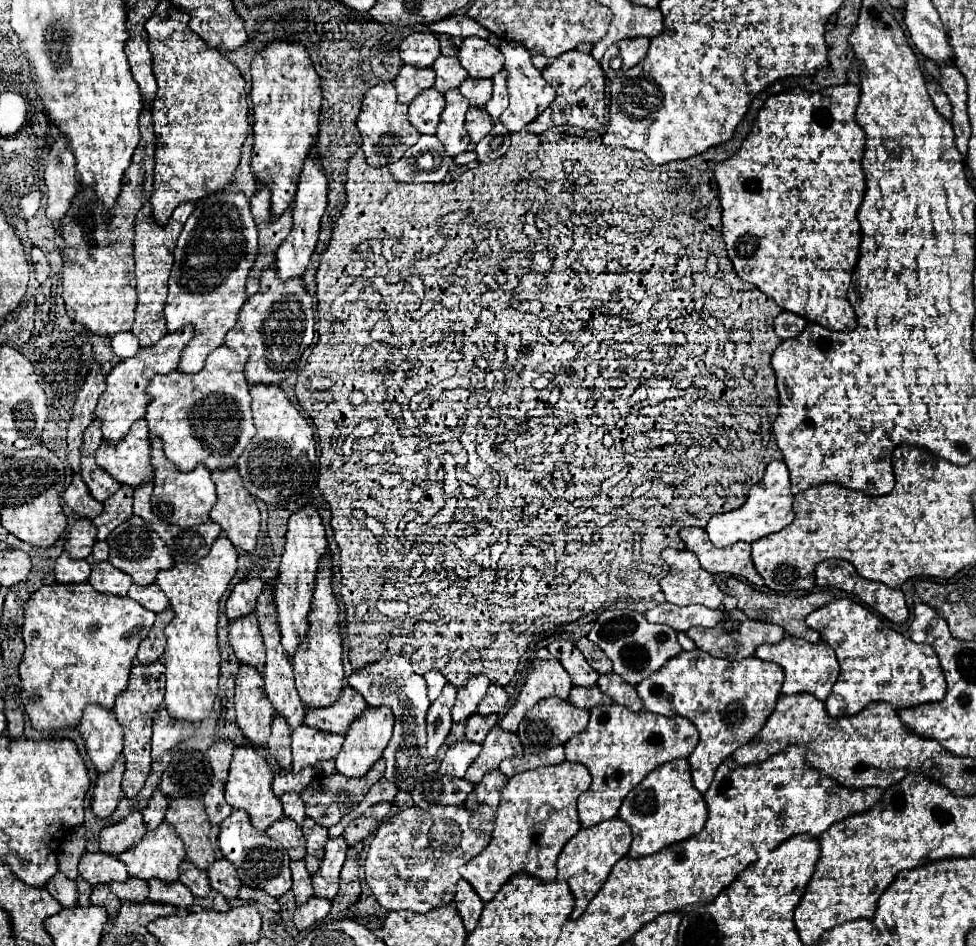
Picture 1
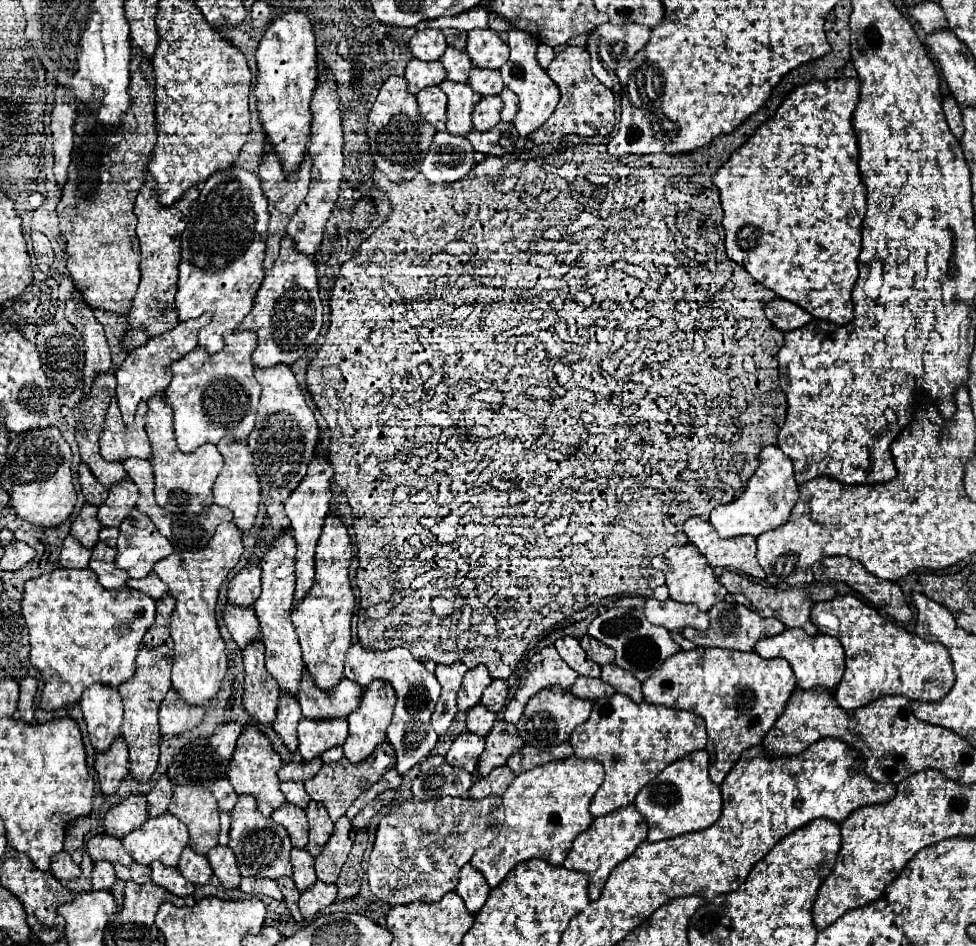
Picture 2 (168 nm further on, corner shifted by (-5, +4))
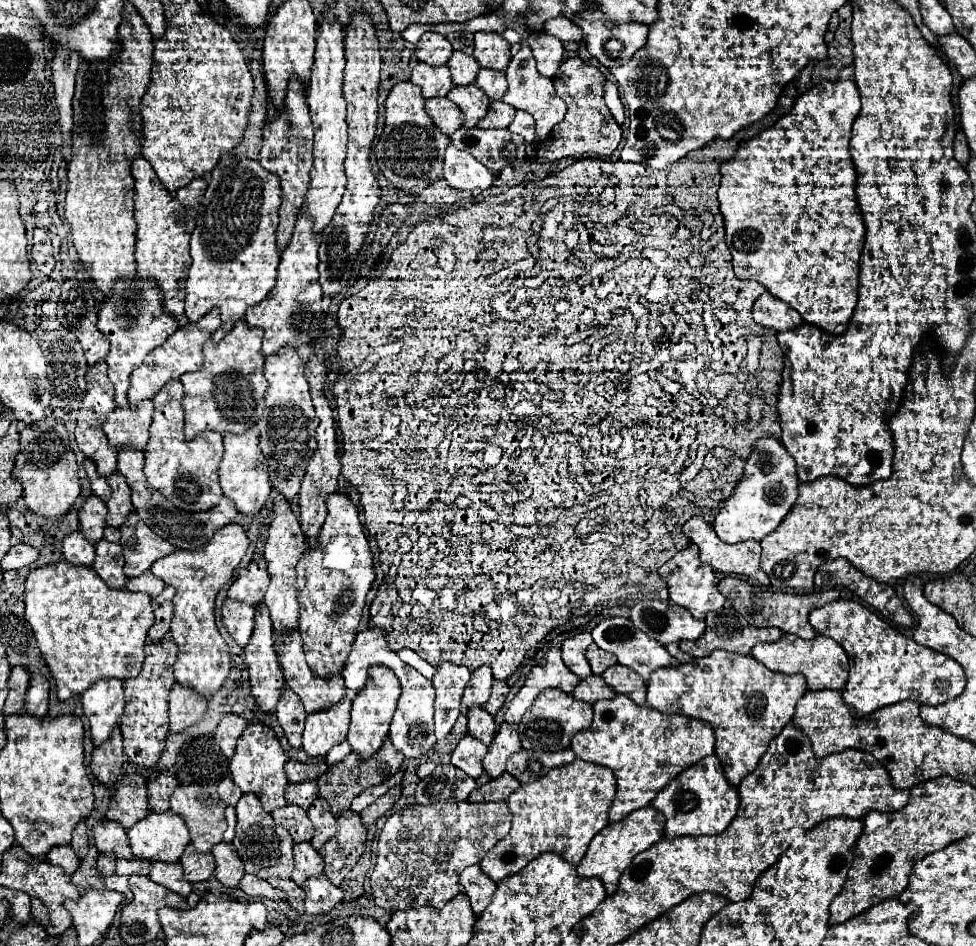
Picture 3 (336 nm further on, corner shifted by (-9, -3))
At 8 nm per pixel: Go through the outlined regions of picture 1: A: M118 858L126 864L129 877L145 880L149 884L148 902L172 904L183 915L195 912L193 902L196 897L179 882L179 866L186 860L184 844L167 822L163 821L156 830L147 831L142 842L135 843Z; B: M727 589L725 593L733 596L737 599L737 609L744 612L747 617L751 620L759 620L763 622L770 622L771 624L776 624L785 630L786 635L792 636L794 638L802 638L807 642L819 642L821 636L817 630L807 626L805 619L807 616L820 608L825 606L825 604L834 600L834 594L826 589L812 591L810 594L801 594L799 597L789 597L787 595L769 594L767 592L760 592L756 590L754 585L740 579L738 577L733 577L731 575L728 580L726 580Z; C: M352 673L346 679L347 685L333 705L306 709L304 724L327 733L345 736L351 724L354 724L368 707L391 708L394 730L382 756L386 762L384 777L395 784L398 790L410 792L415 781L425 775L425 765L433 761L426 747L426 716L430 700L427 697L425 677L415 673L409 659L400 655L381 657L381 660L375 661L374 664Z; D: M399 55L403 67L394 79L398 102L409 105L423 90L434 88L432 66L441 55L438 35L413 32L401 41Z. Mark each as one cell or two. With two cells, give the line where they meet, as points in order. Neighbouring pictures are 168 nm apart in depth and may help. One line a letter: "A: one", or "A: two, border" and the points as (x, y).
A: two, border (178, 881), (164, 883), (154, 878), (148, 883)
B: one
C: two, border (347, 684), (363, 698), (368, 706)
D: two, border (404, 64), (407, 63), (417, 68), (431, 67)

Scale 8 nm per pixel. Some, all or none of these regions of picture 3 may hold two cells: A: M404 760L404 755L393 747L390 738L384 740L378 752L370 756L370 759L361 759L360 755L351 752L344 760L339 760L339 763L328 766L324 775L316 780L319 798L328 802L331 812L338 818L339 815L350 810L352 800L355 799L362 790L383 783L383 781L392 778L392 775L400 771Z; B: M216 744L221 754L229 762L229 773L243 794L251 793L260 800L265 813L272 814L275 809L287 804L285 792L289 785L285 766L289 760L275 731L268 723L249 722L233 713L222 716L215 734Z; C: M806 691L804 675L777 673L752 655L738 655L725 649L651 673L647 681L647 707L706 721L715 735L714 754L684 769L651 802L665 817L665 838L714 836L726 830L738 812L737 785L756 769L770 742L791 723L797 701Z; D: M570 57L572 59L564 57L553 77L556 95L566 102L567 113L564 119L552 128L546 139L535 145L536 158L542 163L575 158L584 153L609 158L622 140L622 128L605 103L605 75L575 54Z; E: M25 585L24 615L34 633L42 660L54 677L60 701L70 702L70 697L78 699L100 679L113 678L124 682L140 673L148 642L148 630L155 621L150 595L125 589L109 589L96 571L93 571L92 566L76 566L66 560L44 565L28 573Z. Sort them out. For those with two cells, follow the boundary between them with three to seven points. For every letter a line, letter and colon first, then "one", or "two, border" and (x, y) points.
A: one
B: two, border (247, 723), (237, 738), (236, 746), (229, 762)
C: two, border (714, 753), (721, 764), (725, 778), (736, 786)
D: one
E: one

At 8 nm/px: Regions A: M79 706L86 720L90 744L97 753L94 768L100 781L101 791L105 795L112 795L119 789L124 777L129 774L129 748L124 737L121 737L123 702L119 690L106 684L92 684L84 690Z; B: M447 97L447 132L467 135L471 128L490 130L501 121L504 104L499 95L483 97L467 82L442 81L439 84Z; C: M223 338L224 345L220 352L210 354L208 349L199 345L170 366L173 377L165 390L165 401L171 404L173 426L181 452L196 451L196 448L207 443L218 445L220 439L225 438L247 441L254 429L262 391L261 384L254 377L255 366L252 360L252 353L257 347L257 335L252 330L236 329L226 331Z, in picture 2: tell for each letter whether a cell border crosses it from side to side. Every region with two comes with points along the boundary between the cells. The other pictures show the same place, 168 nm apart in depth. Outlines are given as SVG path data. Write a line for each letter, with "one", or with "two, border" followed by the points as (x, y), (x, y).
A: two, border (120, 736), (118, 735), (106, 750), (96, 752)
B: two, border (483, 97), (473, 107), (473, 126)
C: one

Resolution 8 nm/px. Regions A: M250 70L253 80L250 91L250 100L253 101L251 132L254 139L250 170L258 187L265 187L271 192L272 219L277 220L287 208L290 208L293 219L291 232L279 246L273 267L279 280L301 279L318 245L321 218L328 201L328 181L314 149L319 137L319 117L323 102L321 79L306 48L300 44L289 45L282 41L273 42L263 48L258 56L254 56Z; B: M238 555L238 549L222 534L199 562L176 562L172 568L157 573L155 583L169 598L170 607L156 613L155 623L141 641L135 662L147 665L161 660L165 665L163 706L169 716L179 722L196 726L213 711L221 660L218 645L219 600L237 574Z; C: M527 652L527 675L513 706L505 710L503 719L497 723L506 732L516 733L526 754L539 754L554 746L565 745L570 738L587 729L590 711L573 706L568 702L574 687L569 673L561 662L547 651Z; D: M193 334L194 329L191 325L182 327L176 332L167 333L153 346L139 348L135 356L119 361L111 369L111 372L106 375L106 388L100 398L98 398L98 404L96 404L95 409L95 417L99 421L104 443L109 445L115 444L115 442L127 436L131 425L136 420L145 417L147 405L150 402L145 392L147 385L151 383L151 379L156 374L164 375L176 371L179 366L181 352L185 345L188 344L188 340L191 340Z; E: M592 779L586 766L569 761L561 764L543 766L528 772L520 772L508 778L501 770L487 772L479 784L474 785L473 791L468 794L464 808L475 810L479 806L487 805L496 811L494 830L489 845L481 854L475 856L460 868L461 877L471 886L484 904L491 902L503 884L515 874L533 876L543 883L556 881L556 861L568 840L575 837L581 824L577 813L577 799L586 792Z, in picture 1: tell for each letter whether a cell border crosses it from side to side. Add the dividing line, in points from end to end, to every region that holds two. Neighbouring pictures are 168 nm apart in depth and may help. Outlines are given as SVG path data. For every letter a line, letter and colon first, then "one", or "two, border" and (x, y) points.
A: two, border (313, 149), (309, 152), (300, 169), (290, 207)
B: two, border (170, 606), (173, 611), (173, 617), (164, 627), (163, 631), (166, 641), (161, 659)
C: two, border (567, 701), (555, 696), (544, 697), (520, 720), (516, 733)
D: one
E: two, border (508, 778), (500, 790), (499, 803), (496, 810)

